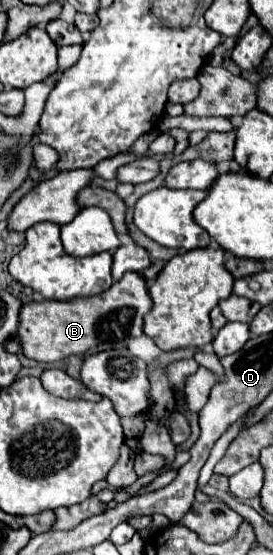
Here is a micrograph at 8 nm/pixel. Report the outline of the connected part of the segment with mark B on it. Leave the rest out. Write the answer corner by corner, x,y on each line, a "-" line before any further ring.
126,273
110,289
106,289
106,293
94,297
80,297
74,301
48,301
48,299
40,303
30,301
20,309
20,323
16,333
16,339
20,341
20,353
34,361
54,363
70,355
94,355
98,351
124,349
130,339
142,335
144,315
150,311
150,307
152,307
152,299
148,295
148,285
138,273

